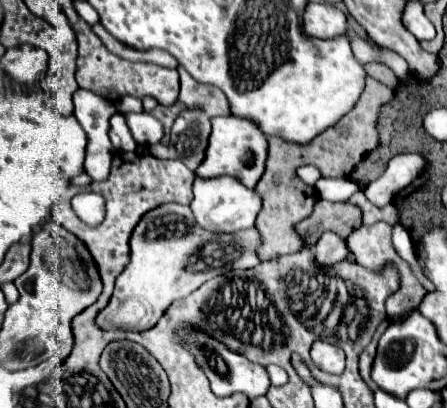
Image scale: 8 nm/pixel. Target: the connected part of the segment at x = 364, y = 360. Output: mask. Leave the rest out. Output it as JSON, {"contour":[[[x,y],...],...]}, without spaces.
{"contour":[[[374,342],[370,344],[370,348],[368,350],[364,350],[362,352],[362,356],[360,356],[360,376],[362,376],[362,379],[368,387],[375,391],[378,389],[378,386],[370,380],[370,366],[372,366],[372,358],[374,358]]]}

